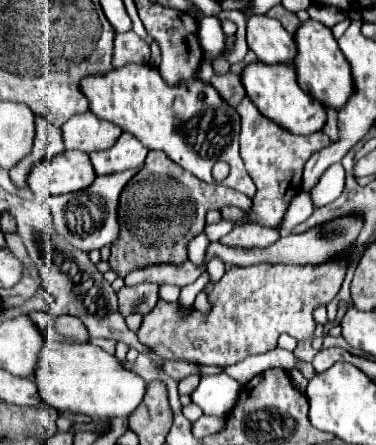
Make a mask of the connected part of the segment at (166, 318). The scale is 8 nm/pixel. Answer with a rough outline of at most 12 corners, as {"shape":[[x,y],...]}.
{"shape":[[348,263],[232,267],[208,313],[160,301],[138,339],[218,367],[312,339]]}

